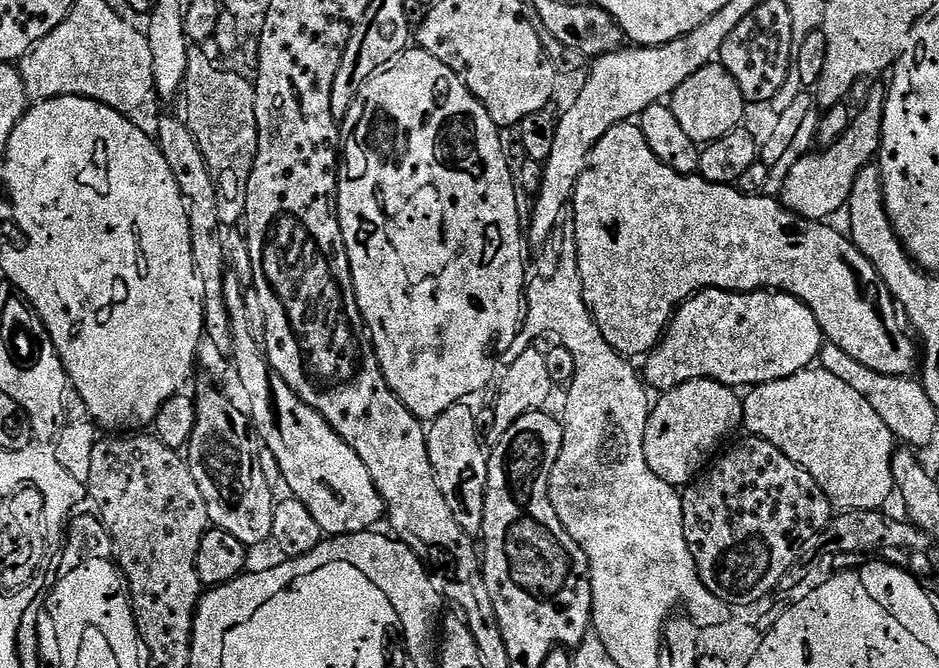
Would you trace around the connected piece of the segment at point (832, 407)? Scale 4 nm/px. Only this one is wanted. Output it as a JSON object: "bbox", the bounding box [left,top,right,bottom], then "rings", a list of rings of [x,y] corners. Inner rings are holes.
{"bbox":[742,366,894,512],"rings":[[[813,366],[811,368],[804,368],[798,374],[794,374],[790,378],[782,378],[775,380],[769,384],[758,384],[751,389],[752,392],[747,397],[743,397],[742,403],[744,405],[744,418],[742,421],[743,427],[748,427],[753,437],[770,442],[778,450],[782,450],[782,454],[786,454],[786,458],[790,458],[798,467],[803,468],[804,471],[814,478],[814,482],[819,486],[821,493],[825,497],[827,495],[834,503],[837,504],[837,509],[851,510],[853,512],[874,512],[880,510],[886,498],[894,491],[894,483],[892,478],[892,456],[894,453],[894,433],[886,426],[886,422],[878,416],[878,410],[874,410],[874,406],[870,406],[870,402],[852,388],[846,382],[842,382],[841,378],[835,377],[834,374],[828,373],[821,366]]]}

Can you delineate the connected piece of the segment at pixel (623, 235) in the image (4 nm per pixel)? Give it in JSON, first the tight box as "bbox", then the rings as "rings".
{"bbox":[570,122,918,376],"rings":[[[625,122],[616,124],[592,147],[592,152],[588,156],[588,162],[584,172],[578,178],[576,193],[572,196],[570,205],[571,215],[576,215],[576,253],[578,254],[578,270],[582,278],[584,287],[584,300],[588,303],[588,308],[592,312],[594,322],[606,338],[606,342],[625,358],[632,356],[647,357],[660,342],[660,337],[668,329],[668,323],[672,320],[672,315],[684,301],[689,300],[698,292],[705,292],[707,288],[721,288],[727,292],[763,292],[765,290],[775,290],[777,292],[789,292],[792,296],[797,296],[806,307],[812,311],[814,318],[818,322],[824,339],[829,344],[840,347],[850,358],[860,362],[870,370],[877,371],[880,376],[906,376],[913,375],[912,367],[918,364],[918,348],[913,337],[904,333],[905,325],[902,323],[901,313],[898,305],[888,293],[888,287],[880,280],[880,276],[874,270],[874,266],[866,257],[856,249],[847,235],[835,232],[824,222],[814,220],[803,220],[801,216],[796,216],[784,207],[779,199],[766,196],[768,194],[748,195],[740,191],[736,186],[727,184],[712,184],[699,174],[683,176],[668,168],[650,150],[646,142],[644,133],[640,131],[640,125],[636,122]]]}

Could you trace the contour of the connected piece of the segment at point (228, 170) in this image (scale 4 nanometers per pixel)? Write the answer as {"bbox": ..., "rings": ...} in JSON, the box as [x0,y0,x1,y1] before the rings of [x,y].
{"bbox":[182,50,258,226],"rings":[[[192,50],[182,87],[183,96],[188,103],[188,129],[194,134],[216,181],[220,223],[224,226],[241,223],[246,210],[246,186],[258,154],[258,118],[253,81],[212,64],[204,50]]]}

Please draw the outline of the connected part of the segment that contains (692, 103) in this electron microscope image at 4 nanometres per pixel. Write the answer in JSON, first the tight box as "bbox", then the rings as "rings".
{"bbox":[670,62,745,146],"rings":[[[719,62],[702,66],[698,74],[690,74],[690,78],[686,78],[686,82],[682,82],[682,86],[678,86],[678,90],[672,93],[670,107],[678,126],[682,126],[686,138],[690,138],[697,146],[710,144],[745,123],[744,95],[738,90],[734,78]]]}

